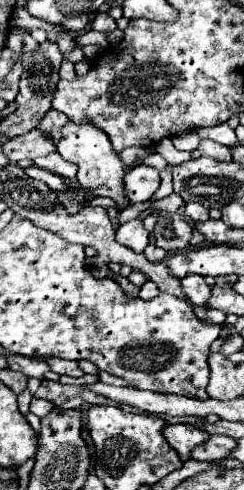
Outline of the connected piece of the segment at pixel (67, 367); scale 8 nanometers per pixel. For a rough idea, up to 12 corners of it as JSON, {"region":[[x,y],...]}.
{"region":[[46,358],[50,370],[56,374],[82,376],[78,364],[64,358]]}

